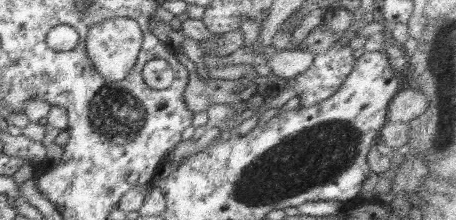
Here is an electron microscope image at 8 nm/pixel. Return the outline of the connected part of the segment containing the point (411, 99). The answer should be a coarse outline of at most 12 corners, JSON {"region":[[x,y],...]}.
{"region":[[421,88],[398,91],[387,120],[412,122],[429,108]]}

